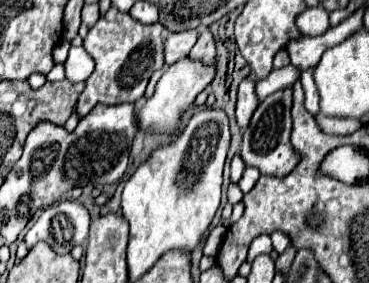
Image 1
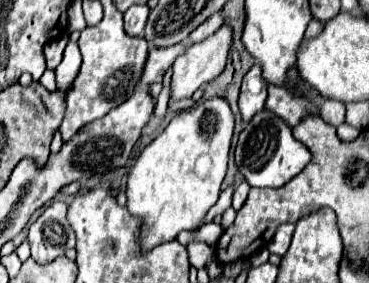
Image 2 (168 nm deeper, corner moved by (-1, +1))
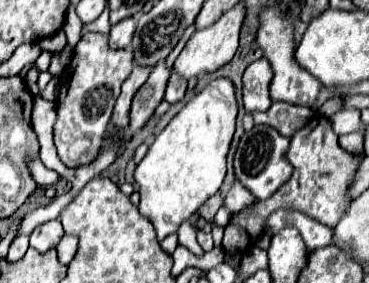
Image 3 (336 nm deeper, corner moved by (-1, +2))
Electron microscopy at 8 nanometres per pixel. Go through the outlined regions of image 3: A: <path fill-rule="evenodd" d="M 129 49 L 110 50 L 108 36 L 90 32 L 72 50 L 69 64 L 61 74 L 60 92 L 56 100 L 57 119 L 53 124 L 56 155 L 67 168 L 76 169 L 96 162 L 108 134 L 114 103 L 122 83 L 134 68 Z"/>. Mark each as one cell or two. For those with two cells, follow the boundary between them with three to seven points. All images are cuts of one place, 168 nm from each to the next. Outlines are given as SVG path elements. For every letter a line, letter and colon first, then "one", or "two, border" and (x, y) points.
A: one

